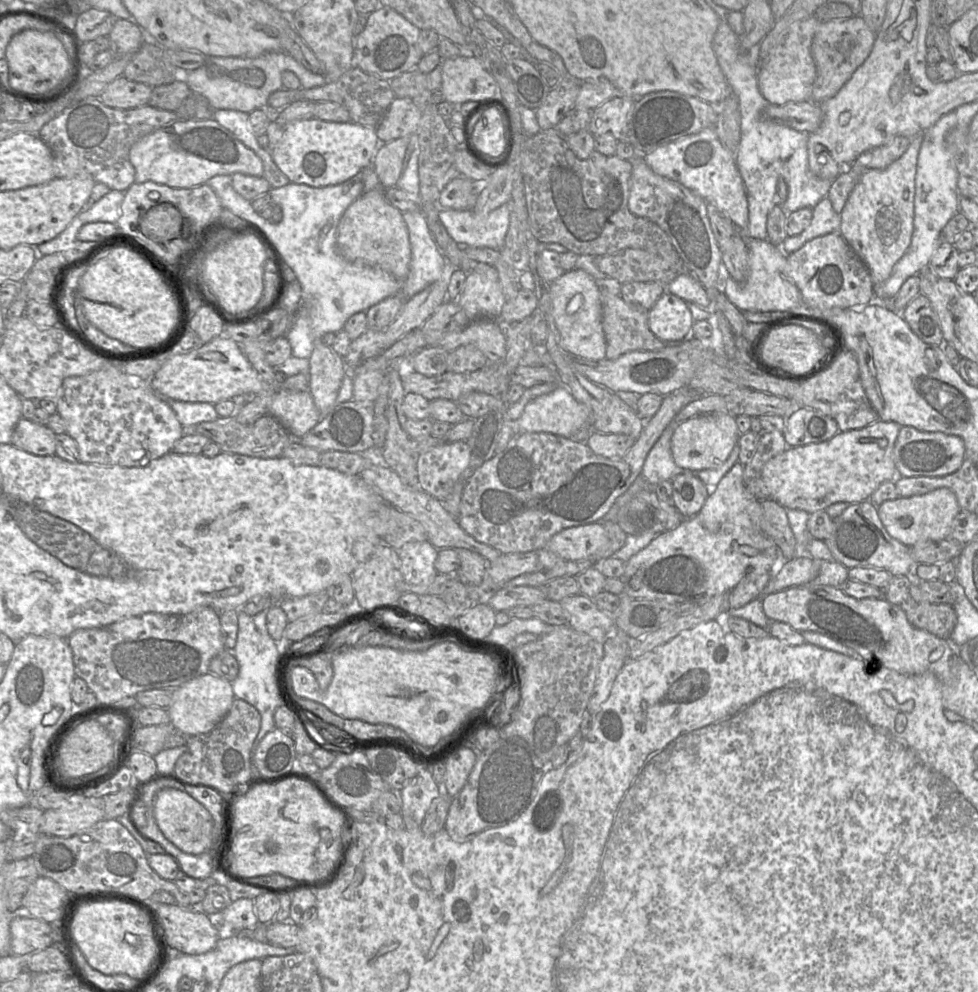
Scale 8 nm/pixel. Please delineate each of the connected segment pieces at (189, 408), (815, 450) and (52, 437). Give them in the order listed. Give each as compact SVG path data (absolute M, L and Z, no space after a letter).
M157 393L157 397L172 408L178 421L185 429L192 428L202 422L214 421L219 416L215 410L215 404L177 401L161 393Z
M879 419L860 429L839 431L828 441L787 447L768 460L762 469L770 499L787 509L804 510L809 514L837 502L855 504L868 500L882 483L894 481L897 476L894 446L901 427L896 422Z
M23 417L13 430L10 444L39 456L56 454L56 434L48 426L36 424Z

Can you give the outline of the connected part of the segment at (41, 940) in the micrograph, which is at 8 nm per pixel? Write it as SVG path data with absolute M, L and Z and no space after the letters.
M14 916L10 935L10 951L14 955L32 955L53 943L52 926L34 917Z

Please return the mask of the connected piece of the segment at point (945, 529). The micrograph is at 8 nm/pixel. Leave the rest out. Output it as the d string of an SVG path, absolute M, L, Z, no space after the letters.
M938 488L923 495L888 500L877 508L879 518L889 535L907 547L948 538L953 520L961 511L956 495L949 488Z

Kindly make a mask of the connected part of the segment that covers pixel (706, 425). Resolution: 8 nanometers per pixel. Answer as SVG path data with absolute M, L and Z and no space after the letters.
M730 413L699 415L675 424L671 437L671 453L675 464L692 471L720 467L738 443L740 432Z

